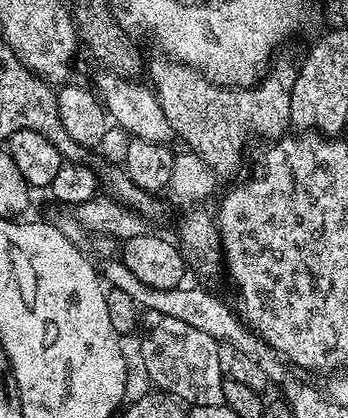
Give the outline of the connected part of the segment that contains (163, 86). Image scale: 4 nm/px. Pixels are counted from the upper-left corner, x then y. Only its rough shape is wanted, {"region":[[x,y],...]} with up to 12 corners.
{"region":[[165,56],[149,85],[185,149],[219,179],[249,138],[291,129],[298,66],[217,86]]}

